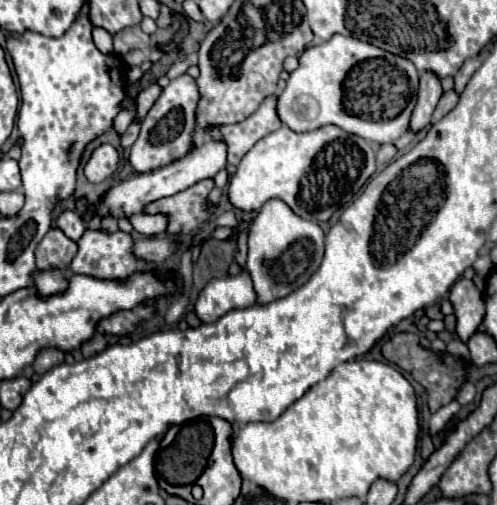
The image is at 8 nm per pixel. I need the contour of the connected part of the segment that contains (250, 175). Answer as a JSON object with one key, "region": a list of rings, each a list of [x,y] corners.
{"region":[[[282,125],[262,137],[242,157],[228,183],[228,197],[232,205],[242,211],[258,211],[266,199],[278,197],[288,203],[296,215],[320,223],[350,205],[376,169],[372,145],[358,135],[350,135],[336,125],[324,125],[308,133],[296,133],[288,125]]]}

